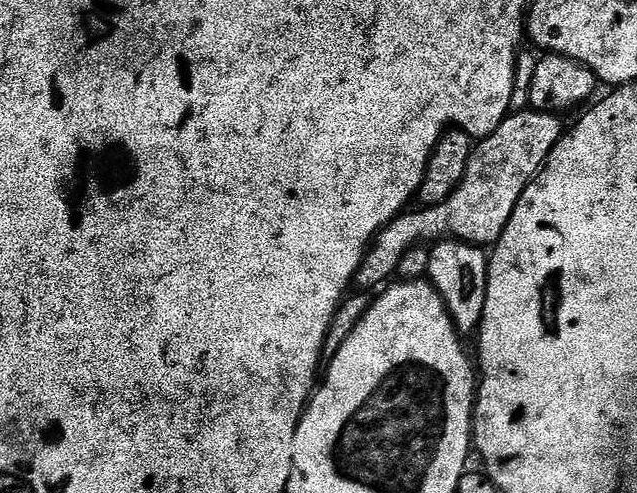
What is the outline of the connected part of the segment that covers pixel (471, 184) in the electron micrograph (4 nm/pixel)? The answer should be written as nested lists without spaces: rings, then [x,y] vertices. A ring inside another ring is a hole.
[[[532,107],[510,112],[509,116],[503,119],[503,123],[499,123],[499,127],[491,131],[491,135],[480,138],[474,144],[467,171],[463,171],[463,183],[459,183],[459,187],[447,200],[438,205],[418,208],[418,213],[402,211],[394,221],[390,221],[374,235],[357,268],[356,288],[370,291],[369,289],[376,285],[384,286],[390,280],[388,277],[392,278],[396,274],[399,259],[403,259],[403,251],[422,243],[452,239],[478,247],[496,245],[499,235],[503,235],[503,227],[507,227],[507,219],[511,219],[511,211],[515,211],[515,203],[519,203],[519,195],[523,195],[526,187],[537,177],[537,172],[543,168],[551,151],[557,146],[557,140],[563,136],[561,121],[562,118],[556,113],[541,113]]]

